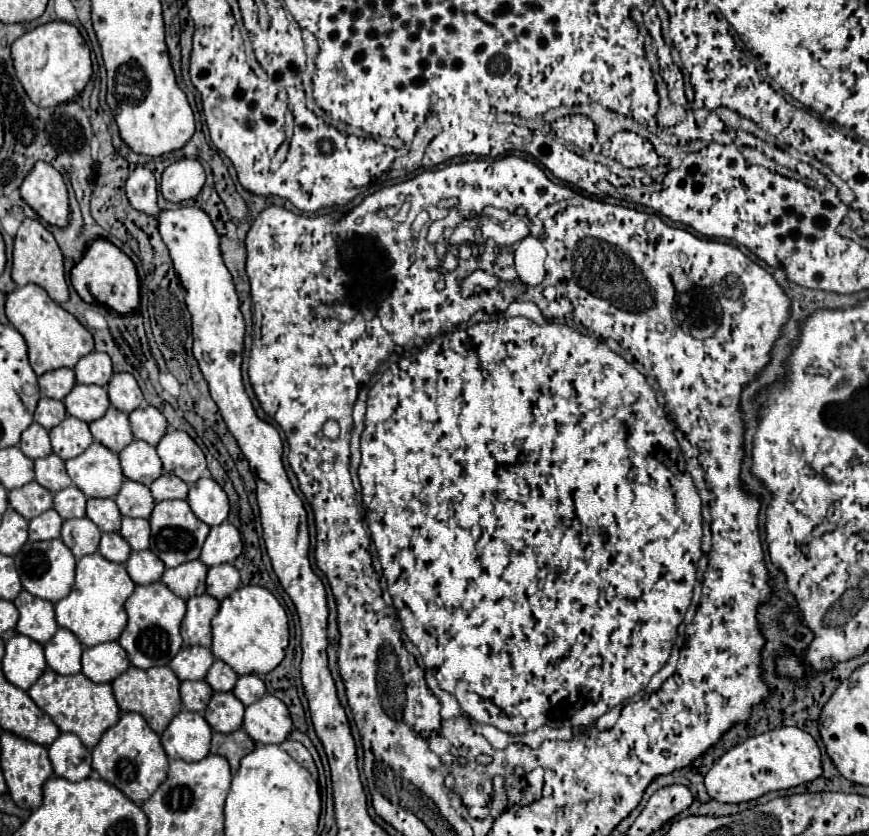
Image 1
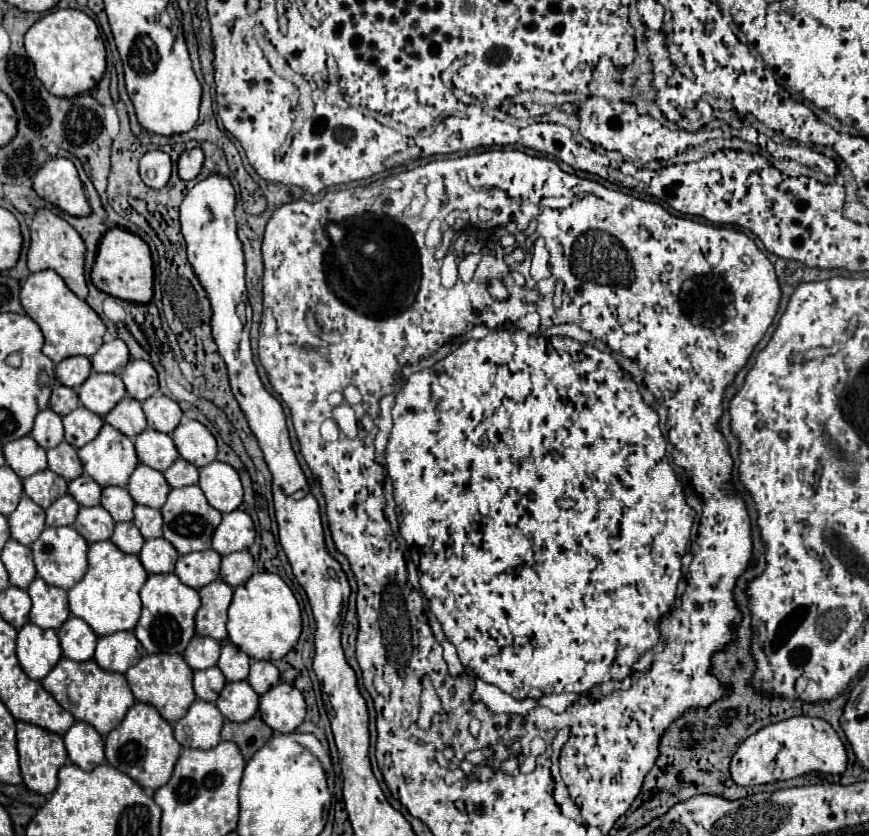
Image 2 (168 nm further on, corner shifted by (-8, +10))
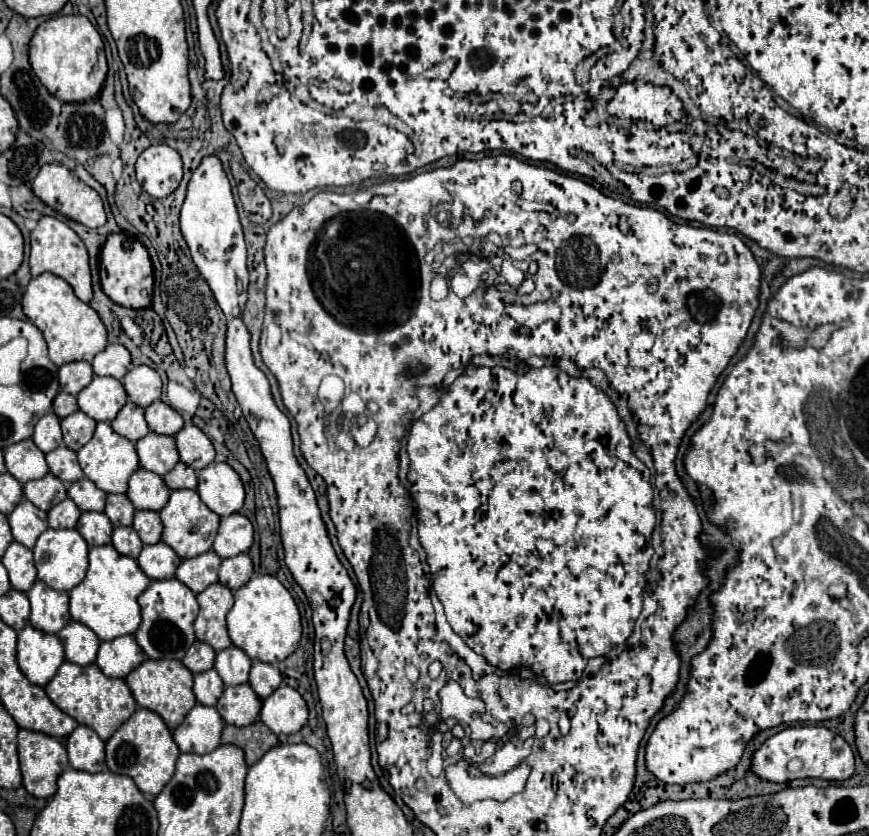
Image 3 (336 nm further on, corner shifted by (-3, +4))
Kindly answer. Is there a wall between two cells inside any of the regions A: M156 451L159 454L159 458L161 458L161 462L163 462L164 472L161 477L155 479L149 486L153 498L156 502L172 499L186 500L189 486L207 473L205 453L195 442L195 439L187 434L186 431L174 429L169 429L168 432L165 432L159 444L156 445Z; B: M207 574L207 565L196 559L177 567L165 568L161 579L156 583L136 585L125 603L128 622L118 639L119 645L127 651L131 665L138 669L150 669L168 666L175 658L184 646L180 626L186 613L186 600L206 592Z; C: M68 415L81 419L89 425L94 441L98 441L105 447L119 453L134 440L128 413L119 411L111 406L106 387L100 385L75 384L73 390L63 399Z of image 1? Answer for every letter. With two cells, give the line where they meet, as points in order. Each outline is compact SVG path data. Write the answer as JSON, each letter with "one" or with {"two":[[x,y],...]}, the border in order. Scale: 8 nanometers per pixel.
{"A":{"two":[[164,472],[176,474],[188,486]]},"B":{"two":[[160,579],[172,590],[185,600]]},"C":{"two":[[110,405],[101,416],[87,423]]}}

